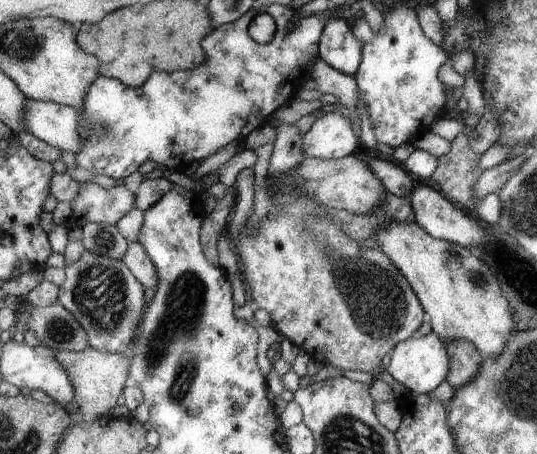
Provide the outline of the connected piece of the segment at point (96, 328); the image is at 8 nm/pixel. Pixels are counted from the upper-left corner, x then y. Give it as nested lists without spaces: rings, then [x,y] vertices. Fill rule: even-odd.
[[[86,250],[78,262],[65,267],[65,275],[64,284],[59,286],[57,302],[69,310],[86,331],[89,346],[109,353],[127,354],[145,314],[146,288],[141,281],[123,261]]]

